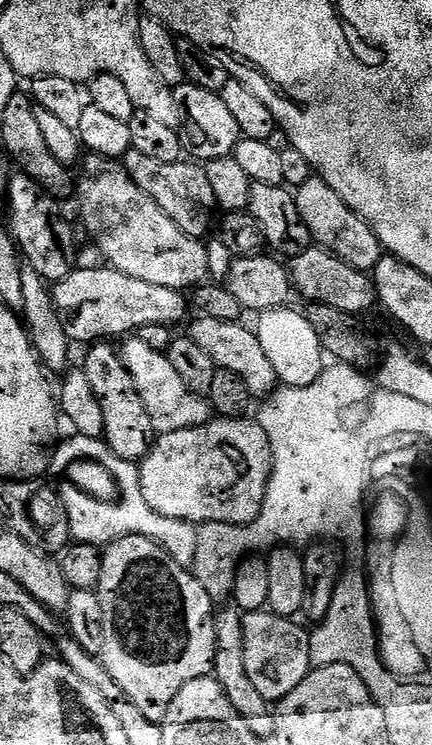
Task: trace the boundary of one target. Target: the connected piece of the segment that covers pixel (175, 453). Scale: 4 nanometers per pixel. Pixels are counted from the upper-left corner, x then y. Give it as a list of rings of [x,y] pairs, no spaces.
[[[213,418],[197,428],[157,435],[152,447],[139,461],[141,492],[152,510],[170,518],[187,520],[195,526],[206,523],[251,524],[266,494],[272,473],[272,447],[266,430],[252,418]]]

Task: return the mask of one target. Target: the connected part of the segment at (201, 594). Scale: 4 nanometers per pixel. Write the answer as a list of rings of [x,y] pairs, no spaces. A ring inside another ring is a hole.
[[[130,535],[114,540],[103,549],[103,554],[102,578],[98,589],[98,595],[102,602],[102,650],[99,658],[106,666],[106,670],[110,670],[110,678],[114,678],[114,682],[118,682],[125,698],[134,706],[138,706],[138,710],[141,714],[146,714],[146,718],[150,718],[150,722],[159,724],[164,719],[166,710],[170,708],[170,702],[174,702],[174,694],[178,694],[178,690],[182,690],[182,686],[186,686],[186,682],[194,682],[194,678],[202,678],[211,673],[215,654],[217,615],[214,609],[212,610],[214,599],[187,567],[179,565],[160,544],[156,544],[148,537]]]

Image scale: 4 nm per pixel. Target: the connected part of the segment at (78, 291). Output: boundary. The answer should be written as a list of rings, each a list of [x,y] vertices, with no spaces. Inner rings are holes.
[[[111,266],[103,267],[77,267],[70,274],[66,274],[66,278],[51,285],[52,301],[69,341],[76,343],[77,340],[84,344],[83,346],[88,346],[93,342],[112,338],[108,336],[127,337],[142,326],[177,326],[176,324],[183,322],[188,310],[190,311],[189,301],[181,289],[154,286],[151,282],[130,278],[130,274],[122,274]]]

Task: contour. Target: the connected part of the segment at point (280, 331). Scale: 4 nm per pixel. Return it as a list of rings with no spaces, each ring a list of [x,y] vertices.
[[[292,306],[272,308],[269,312],[259,313],[254,331],[258,342],[262,342],[262,350],[266,350],[266,358],[270,358],[270,366],[274,366],[277,381],[290,388],[310,386],[324,373],[326,353],[318,342],[318,334],[314,334],[314,326],[310,326],[307,315],[303,311],[295,312]]]

